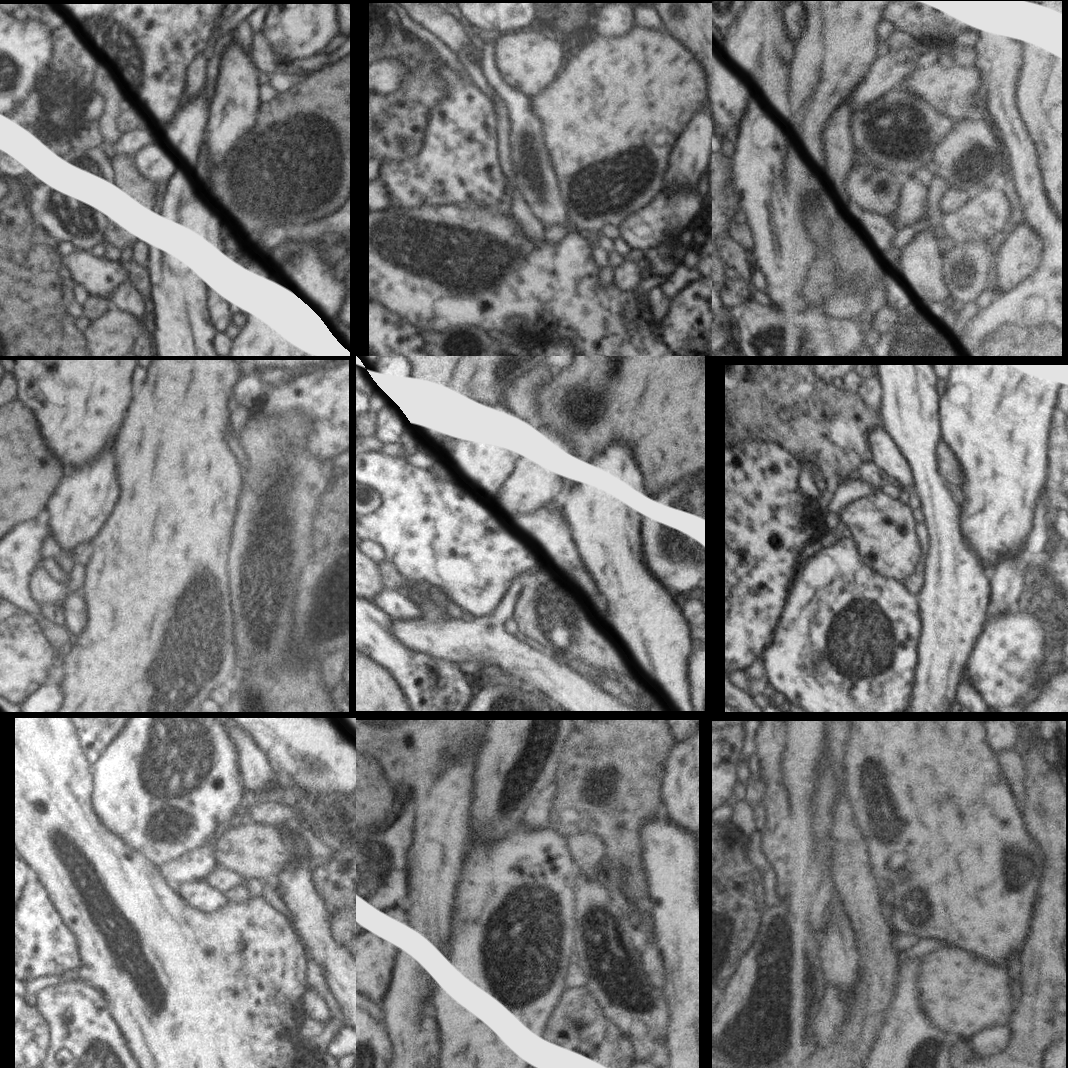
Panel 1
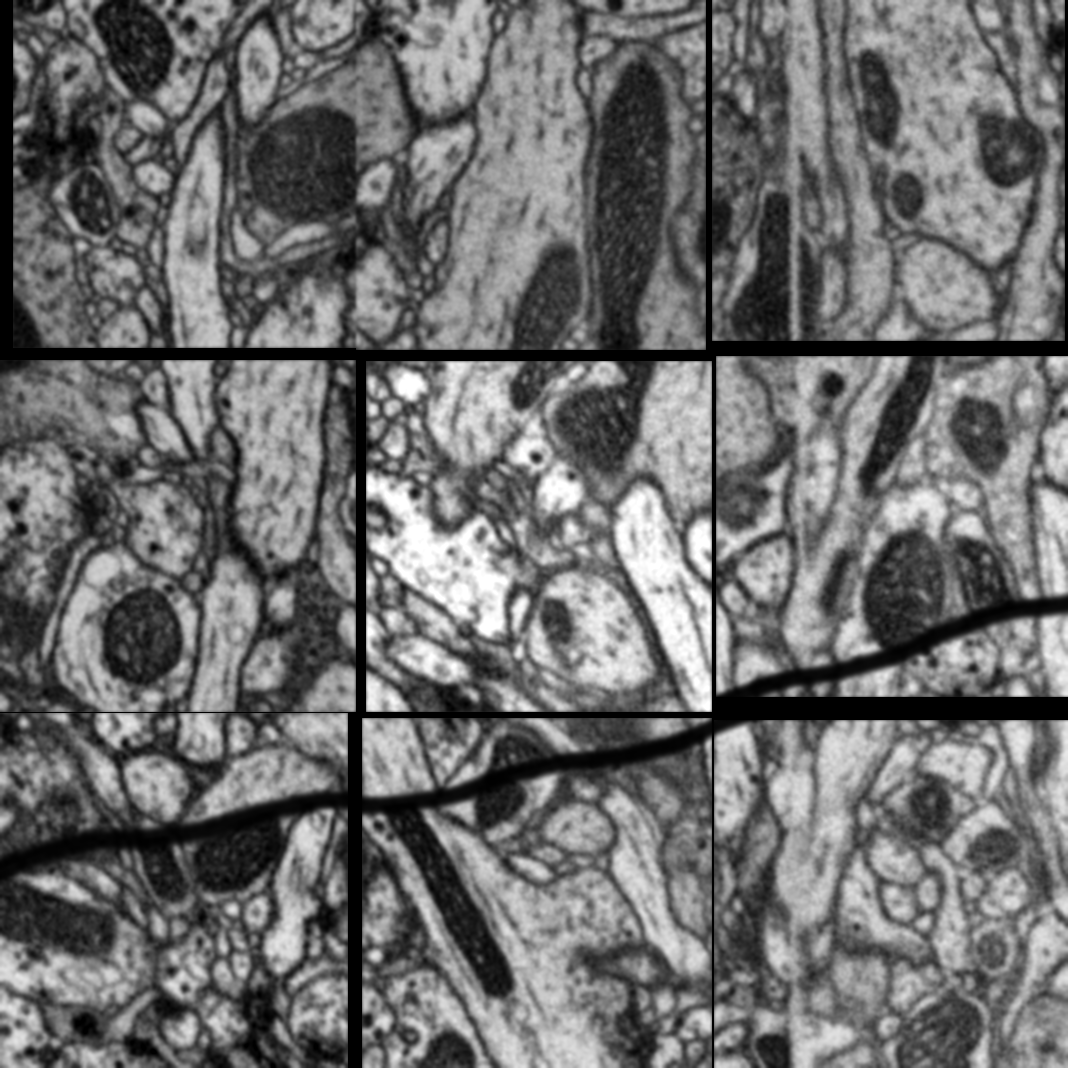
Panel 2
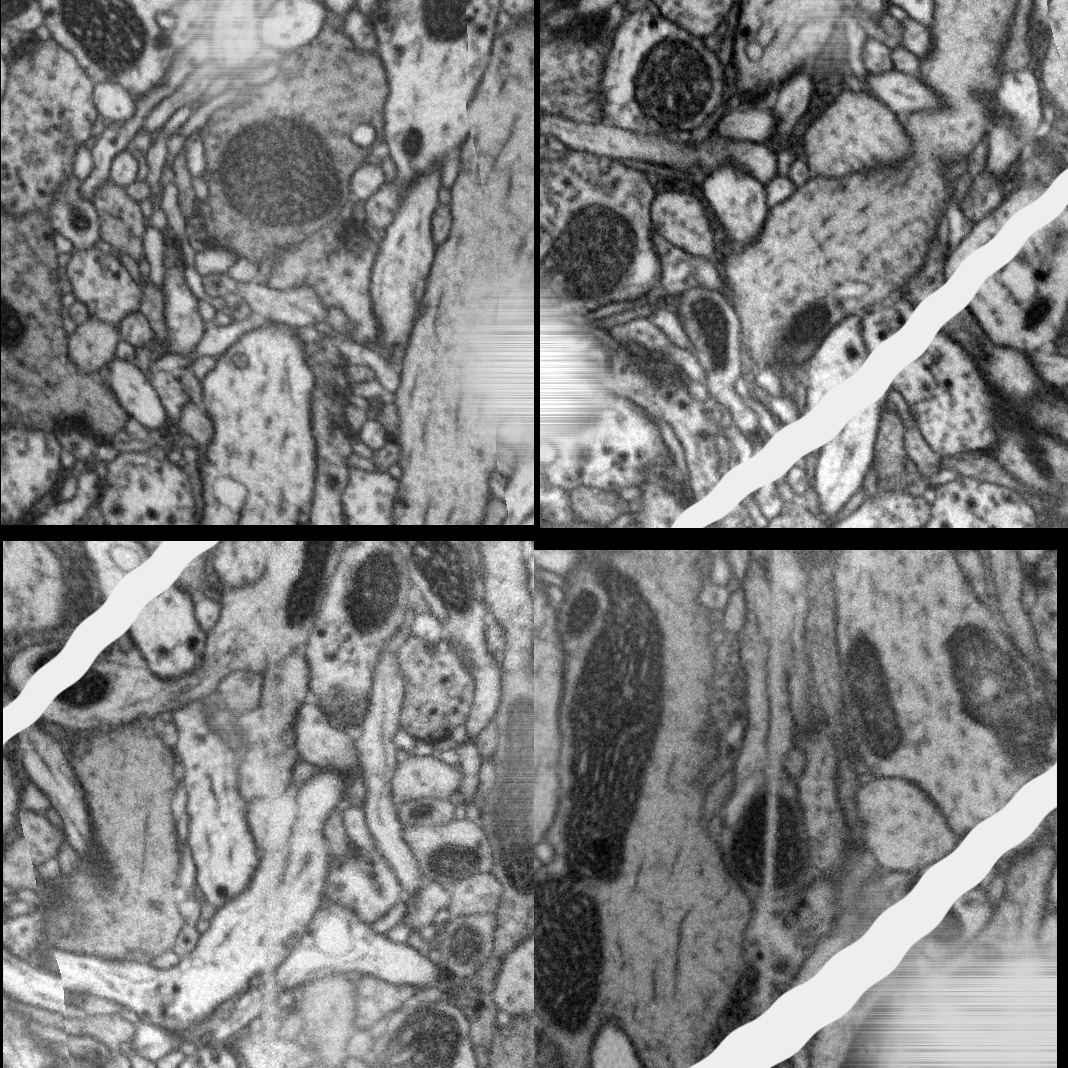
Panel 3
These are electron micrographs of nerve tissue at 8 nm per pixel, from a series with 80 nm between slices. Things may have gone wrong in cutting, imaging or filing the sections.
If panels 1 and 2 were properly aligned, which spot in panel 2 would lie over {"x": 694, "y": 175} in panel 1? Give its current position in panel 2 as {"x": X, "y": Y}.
{"x": 314, "y": 853}

